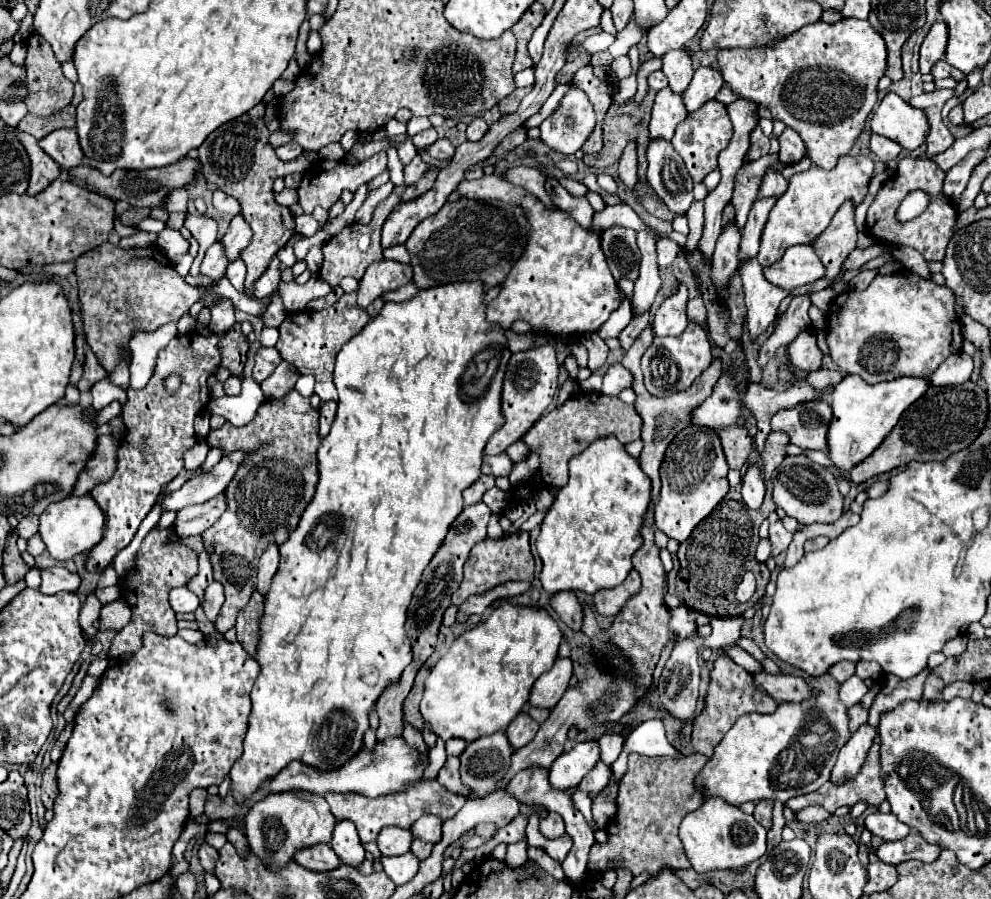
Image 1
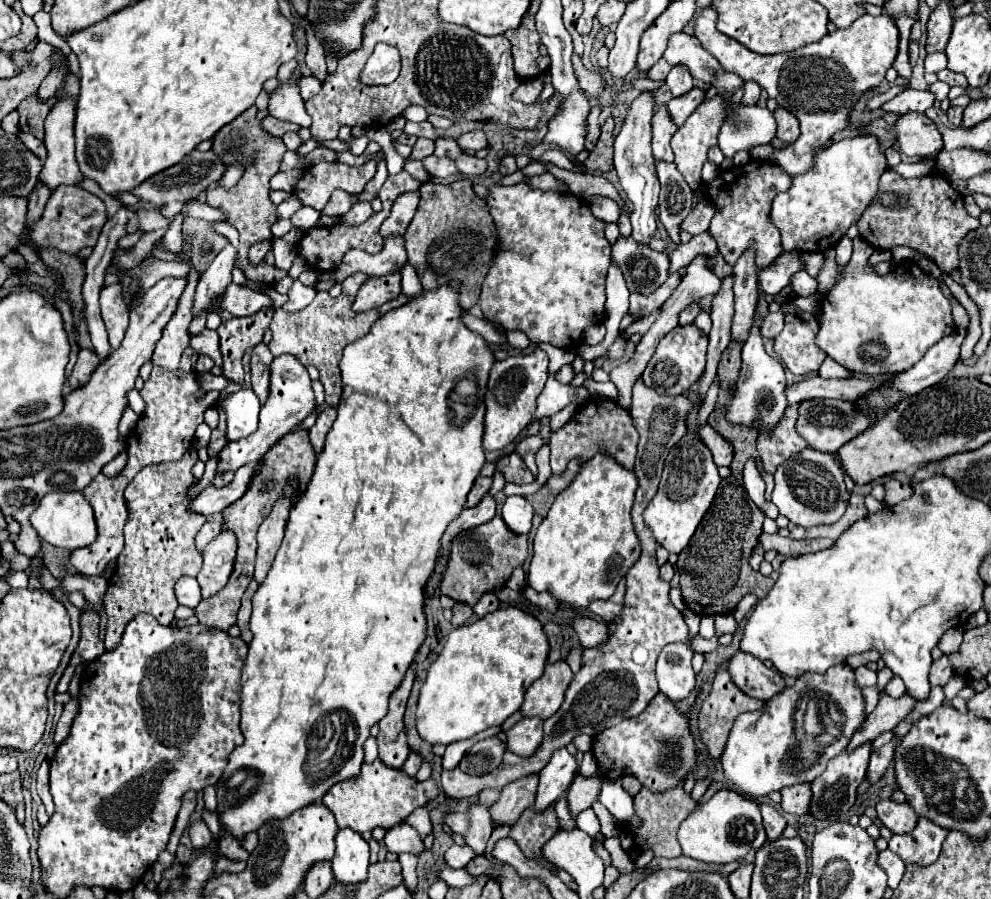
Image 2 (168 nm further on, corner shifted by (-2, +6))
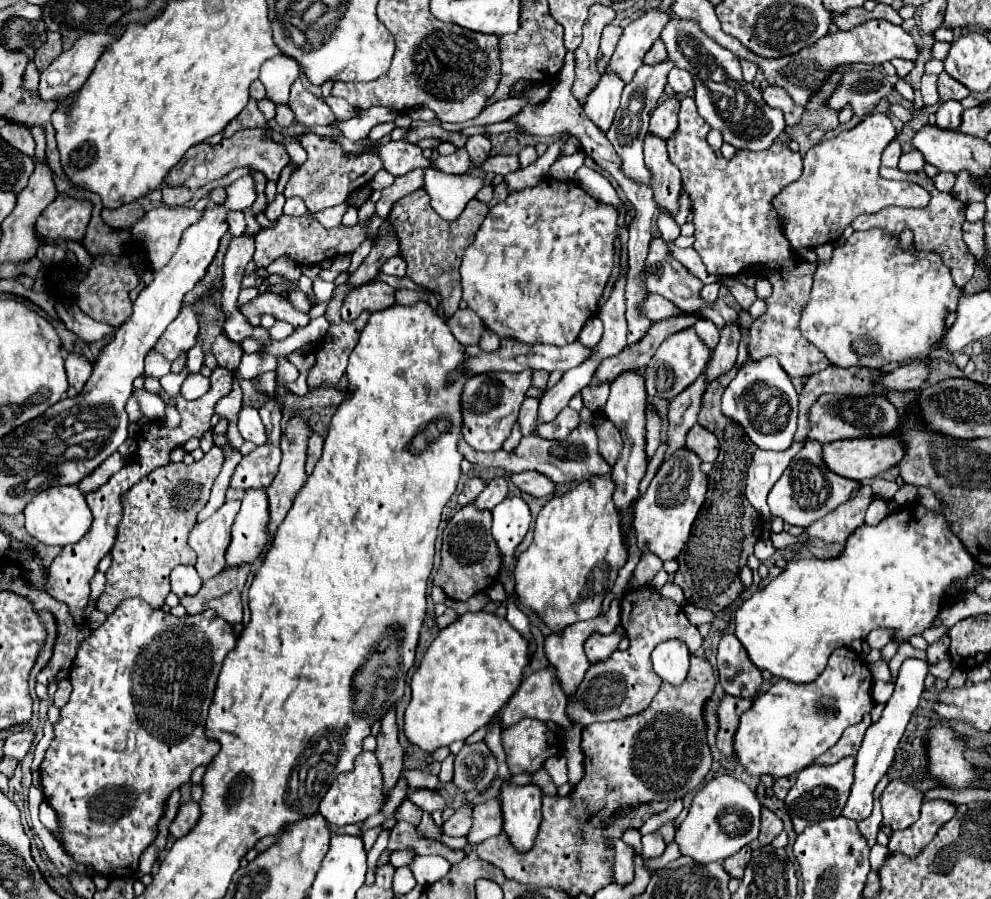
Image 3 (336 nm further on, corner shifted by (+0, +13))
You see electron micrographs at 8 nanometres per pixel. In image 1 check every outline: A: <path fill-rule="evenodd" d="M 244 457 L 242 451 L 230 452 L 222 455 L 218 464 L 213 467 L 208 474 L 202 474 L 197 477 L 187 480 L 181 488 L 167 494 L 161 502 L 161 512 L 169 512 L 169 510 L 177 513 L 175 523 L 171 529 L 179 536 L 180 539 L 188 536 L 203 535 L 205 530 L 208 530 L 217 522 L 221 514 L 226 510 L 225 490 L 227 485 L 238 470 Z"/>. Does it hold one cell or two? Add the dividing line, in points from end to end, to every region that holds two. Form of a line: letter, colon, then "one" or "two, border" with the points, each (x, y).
A: two, border (223, 494), (218, 493), (207, 501), (187, 505), (176, 512)

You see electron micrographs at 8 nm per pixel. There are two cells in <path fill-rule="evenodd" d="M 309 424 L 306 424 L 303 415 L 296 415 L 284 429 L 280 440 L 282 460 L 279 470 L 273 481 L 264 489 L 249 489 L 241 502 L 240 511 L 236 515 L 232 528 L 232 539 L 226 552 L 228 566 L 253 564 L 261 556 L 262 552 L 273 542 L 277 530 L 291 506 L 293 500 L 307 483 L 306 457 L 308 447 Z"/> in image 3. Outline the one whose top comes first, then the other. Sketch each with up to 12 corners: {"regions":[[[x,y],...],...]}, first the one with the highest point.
{"regions":[[[296,415],[280,440],[268,497],[268,544],[307,483],[309,424]],[[249,489],[226,552],[228,566],[253,564],[269,546],[268,497]]]}

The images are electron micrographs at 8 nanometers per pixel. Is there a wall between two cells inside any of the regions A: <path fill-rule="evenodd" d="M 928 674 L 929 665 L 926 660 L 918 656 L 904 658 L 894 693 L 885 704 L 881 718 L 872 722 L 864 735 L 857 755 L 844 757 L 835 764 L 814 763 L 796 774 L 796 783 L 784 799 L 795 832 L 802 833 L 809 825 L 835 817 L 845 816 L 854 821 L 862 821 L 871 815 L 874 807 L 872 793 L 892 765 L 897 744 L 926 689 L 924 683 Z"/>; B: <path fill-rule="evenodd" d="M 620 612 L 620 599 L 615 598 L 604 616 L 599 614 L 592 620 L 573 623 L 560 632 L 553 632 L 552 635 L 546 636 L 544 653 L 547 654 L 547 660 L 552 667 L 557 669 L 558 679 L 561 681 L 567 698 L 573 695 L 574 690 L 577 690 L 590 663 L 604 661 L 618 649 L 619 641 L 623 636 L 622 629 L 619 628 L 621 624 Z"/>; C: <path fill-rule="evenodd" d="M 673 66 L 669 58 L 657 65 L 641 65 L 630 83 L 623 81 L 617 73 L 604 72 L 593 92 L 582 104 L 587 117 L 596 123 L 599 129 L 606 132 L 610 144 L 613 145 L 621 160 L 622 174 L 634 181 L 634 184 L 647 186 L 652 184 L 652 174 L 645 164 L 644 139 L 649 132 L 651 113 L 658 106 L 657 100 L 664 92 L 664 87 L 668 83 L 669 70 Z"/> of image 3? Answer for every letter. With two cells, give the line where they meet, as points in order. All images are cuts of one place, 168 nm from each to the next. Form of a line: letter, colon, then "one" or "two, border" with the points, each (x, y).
A: two, border (854, 756), (852, 784), (847, 800), (842, 808), (842, 815)
B: two, border (619, 628), (607, 633), (593, 631), (583, 641), (583, 652), (590, 662)
C: two, border (626, 83), (622, 89), (612, 122), (606, 131)

